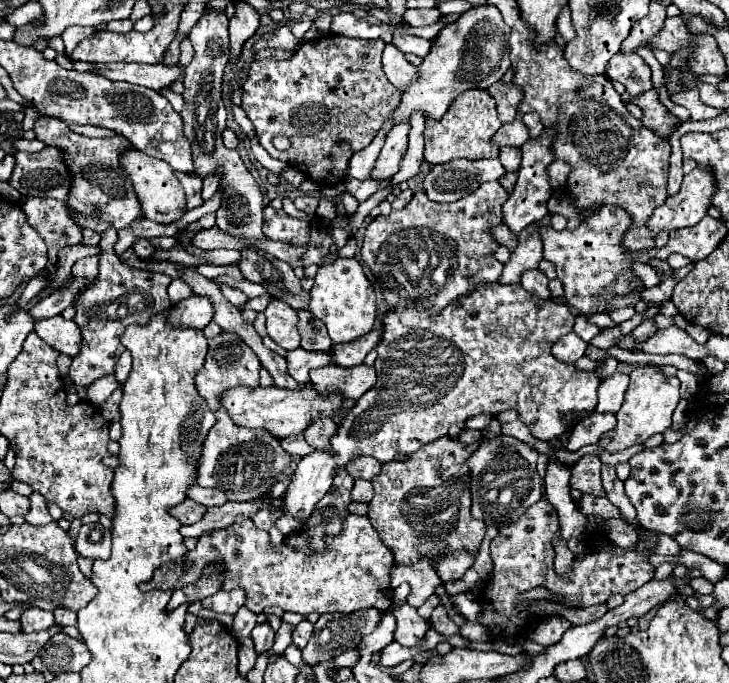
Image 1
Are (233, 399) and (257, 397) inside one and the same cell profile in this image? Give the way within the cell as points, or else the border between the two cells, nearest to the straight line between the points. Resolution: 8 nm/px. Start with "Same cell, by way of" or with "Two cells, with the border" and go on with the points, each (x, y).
Same cell, by way of (245, 397)

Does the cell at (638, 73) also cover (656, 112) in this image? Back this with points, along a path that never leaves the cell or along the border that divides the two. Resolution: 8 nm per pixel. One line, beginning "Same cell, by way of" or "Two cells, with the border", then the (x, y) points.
Two cells, with the border (626, 93), (628, 93), (634, 99), (638, 98), (638, 96), (641, 96), (642, 94), (645, 94), (648, 90), (651, 90), (653, 88)

